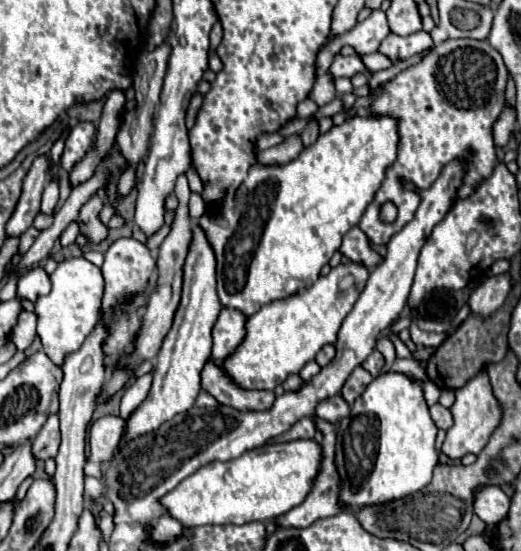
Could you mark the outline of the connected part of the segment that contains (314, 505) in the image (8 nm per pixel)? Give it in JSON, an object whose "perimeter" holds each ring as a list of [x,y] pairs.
{"perimeter":[[[317,415],[311,417],[313,423],[315,423],[315,429],[323,433],[323,440],[321,442],[323,459],[321,461],[321,467],[319,467],[319,475],[315,477],[315,483],[311,485],[311,491],[307,495],[307,499],[303,499],[303,503],[299,503],[299,507],[293,507],[291,511],[287,511],[287,515],[279,515],[279,519],[275,519],[275,525],[277,527],[295,527],[295,529],[305,529],[309,527],[311,523],[315,523],[317,519],[323,519],[323,517],[331,517],[331,515],[337,515],[339,511],[343,511],[337,503],[337,497],[339,497],[339,477],[337,477],[337,468],[335,465],[335,443],[336,433],[335,425],[319,419]]]}

